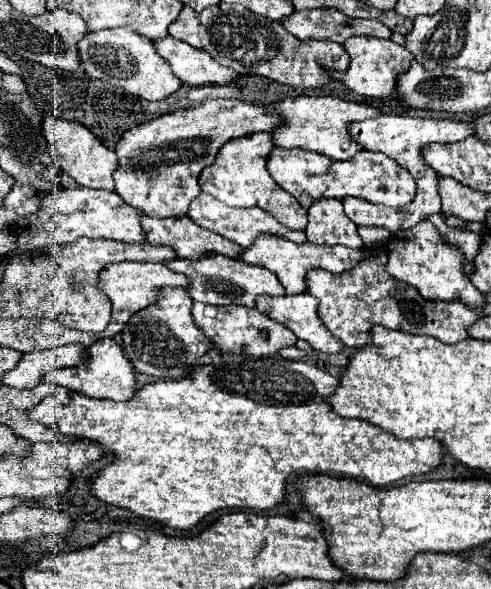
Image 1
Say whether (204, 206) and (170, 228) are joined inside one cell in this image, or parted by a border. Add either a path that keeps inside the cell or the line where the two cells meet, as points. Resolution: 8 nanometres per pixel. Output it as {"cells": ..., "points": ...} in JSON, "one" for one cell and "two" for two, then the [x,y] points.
{"cells":"two","points":[[187,215],[193,223],[204,227],[206,230],[224,235],[227,239],[238,243],[238,246],[245,248]]}

